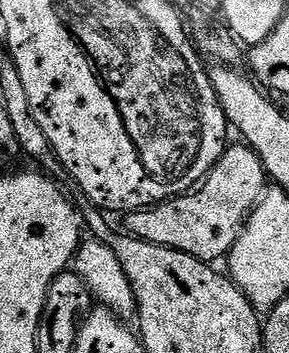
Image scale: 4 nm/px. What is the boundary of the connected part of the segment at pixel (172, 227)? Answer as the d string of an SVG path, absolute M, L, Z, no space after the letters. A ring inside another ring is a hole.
M229 145L216 165L193 190L176 195L165 203L157 203L154 207L143 207L132 212L128 216L133 226L130 228L138 239L191 253L191 257L213 265L218 262L216 259L224 260L228 256L266 190L265 166L252 147Z

